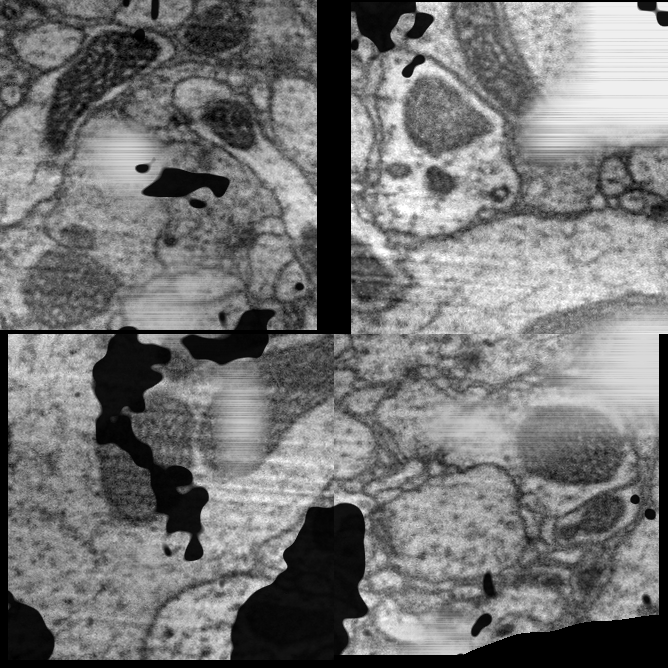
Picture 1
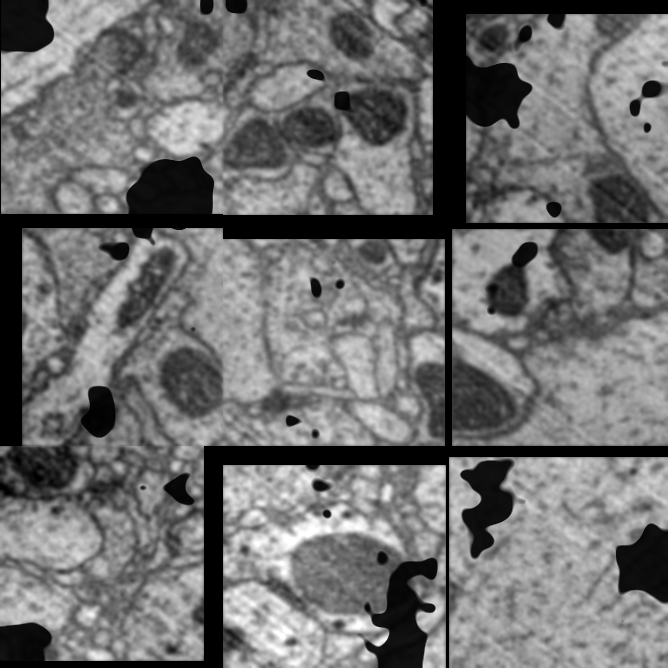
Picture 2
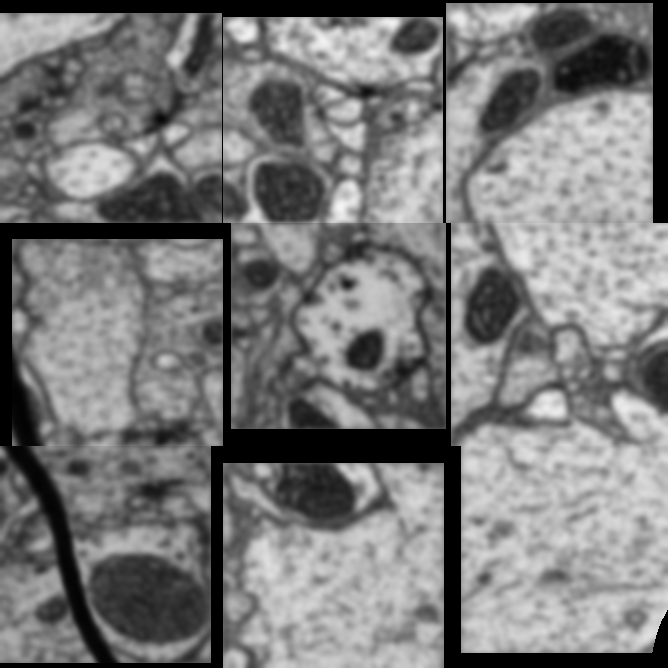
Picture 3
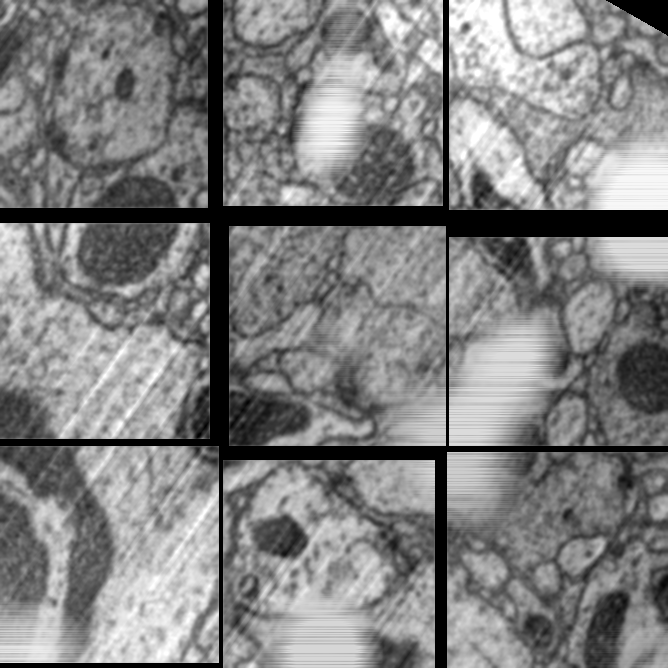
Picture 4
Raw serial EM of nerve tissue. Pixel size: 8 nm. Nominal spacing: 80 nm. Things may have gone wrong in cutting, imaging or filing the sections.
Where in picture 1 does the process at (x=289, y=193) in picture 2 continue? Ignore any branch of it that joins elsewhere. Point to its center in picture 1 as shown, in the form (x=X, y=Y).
(x=153, y=104)

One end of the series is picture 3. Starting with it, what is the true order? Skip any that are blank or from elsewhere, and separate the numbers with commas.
3, 2, 4, 1

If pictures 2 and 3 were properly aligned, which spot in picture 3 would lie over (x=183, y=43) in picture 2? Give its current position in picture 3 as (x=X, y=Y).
(x=93, y=86)

